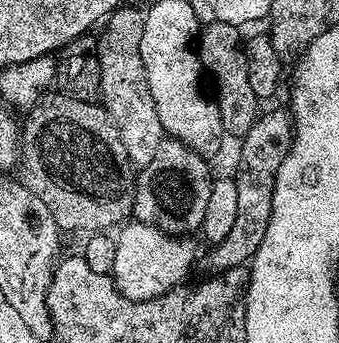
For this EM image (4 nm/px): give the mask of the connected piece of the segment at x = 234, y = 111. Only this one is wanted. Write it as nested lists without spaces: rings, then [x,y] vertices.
[[[215,21],[206,24],[200,30],[199,40],[195,45],[197,56],[201,58],[202,70],[217,80],[215,100],[219,107],[219,119],[223,123],[225,137],[229,139],[245,137],[259,113],[257,96],[255,91],[251,91],[251,83],[247,83],[247,59],[241,33],[242,30],[236,25]]]

